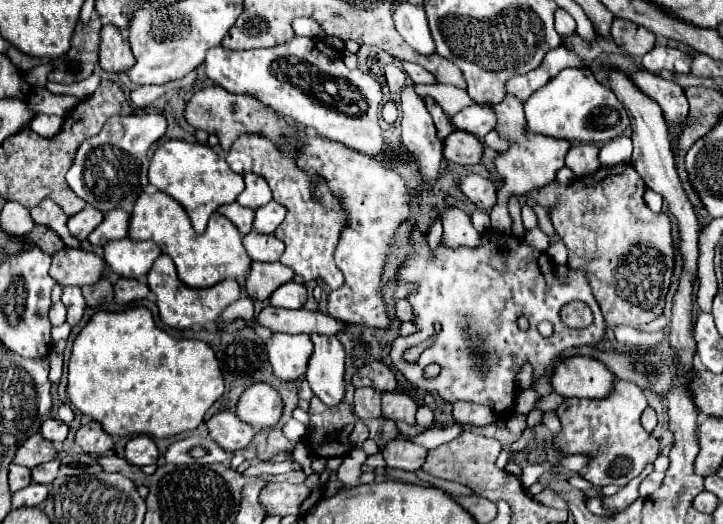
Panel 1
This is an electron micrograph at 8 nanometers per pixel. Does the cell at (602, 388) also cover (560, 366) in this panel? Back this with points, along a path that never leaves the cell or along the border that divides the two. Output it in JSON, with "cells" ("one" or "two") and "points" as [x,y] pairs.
{"cells":"one","points":[[594,388]]}

